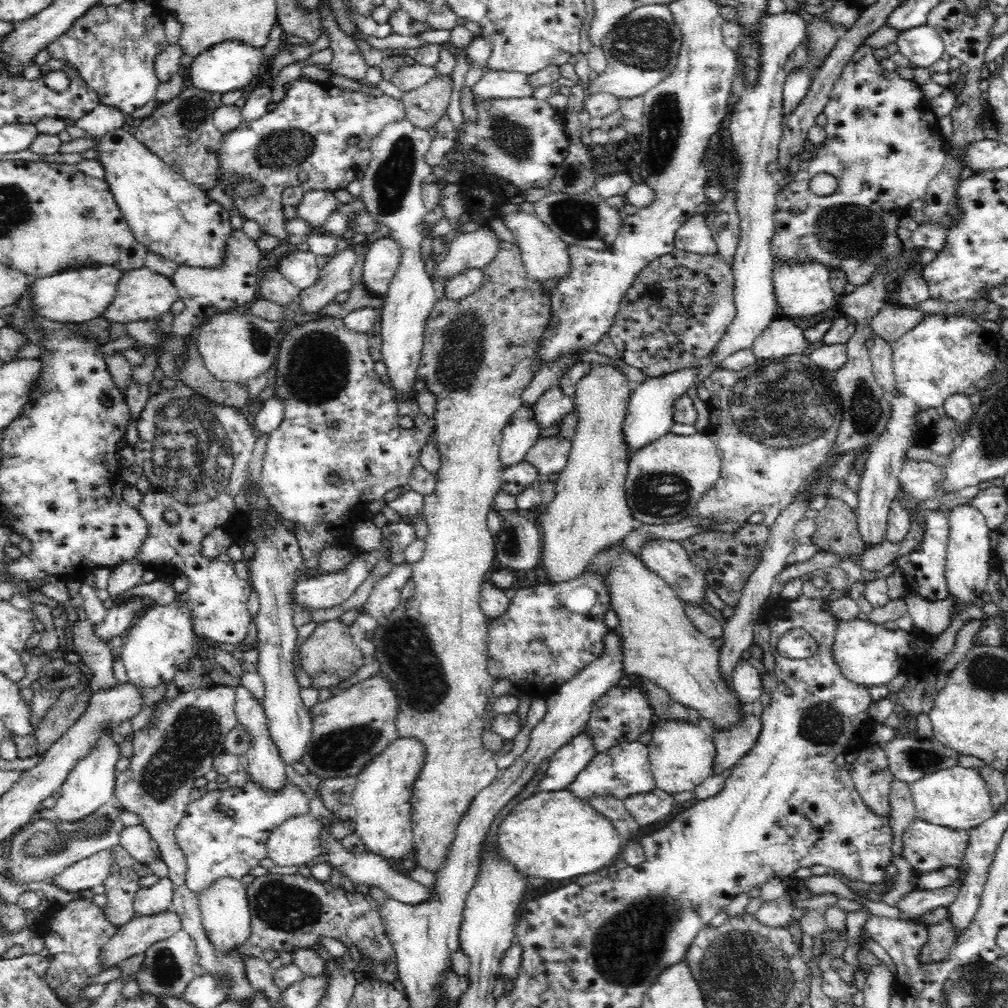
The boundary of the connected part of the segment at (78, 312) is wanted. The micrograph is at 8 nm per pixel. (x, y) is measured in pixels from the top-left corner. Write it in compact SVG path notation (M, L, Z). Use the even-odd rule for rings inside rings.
M98 264L98 266L82 266L82 268L69 268L68 271L57 273L45 278L32 279L30 288L31 307L37 314L52 322L65 322L77 324L98 318L112 302L118 282L124 272L111 264Z

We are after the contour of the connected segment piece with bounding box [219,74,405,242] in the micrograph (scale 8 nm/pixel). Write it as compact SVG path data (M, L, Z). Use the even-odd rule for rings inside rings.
M303 74L292 80L292 86L284 90L285 95L280 102L272 102L268 111L256 120L243 120L238 128L234 128L223 136L219 151L219 171L231 186L240 186L242 182L260 182L263 190L251 198L233 198L236 213L244 219L254 220L260 225L262 234L270 234L278 238L278 242L289 240L286 232L286 218L283 214L282 192L290 186L301 187L304 191L324 190L338 191L346 189L357 179L358 167L355 164L355 155L360 149L371 149L372 140L380 135L380 130L394 122L404 120L404 103L392 96L372 96L364 92L340 89L336 84L319 83L306 78ZM350 137L360 138L357 146L347 144ZM301 171L308 173L308 180L301 182L298 174Z

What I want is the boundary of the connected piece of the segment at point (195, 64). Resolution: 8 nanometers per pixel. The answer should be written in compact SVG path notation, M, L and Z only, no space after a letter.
M226 41L215 44L202 54L195 56L189 66L191 84L194 87L208 92L220 92L222 94L238 89L248 89L257 80L262 72L263 51L261 48L244 44L240 41Z

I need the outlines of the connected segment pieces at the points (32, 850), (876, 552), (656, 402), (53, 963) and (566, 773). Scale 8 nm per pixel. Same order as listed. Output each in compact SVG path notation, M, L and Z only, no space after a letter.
M114 801L103 804L88 818L76 822L61 822L59 818L49 822L38 815L11 837L9 858L4 872L7 871L15 882L50 884L52 878L75 862L119 844L122 828L124 823L120 819L118 804Z
M911 522L910 530L906 538L897 543L891 543L884 539L876 546L865 547L865 551L858 555L861 568L866 570L882 571L884 566L892 561L898 560L901 556L912 552L916 546L920 545L925 529L923 522Z
M700 366L692 368L682 368L676 372L670 372L666 375L647 377L642 384L638 386L630 395L627 411L624 416L623 437L627 446L627 455L632 456L638 448L662 438L670 433L674 424L673 404L674 401L686 391L696 380L696 371Z
M91 889L78 891L78 898L62 905L60 911L51 914L45 919L45 925L41 930L44 946L48 950L49 967L46 980L52 992L62 1003L72 1006L80 1000L80 992L92 984L92 978L98 972L104 972L106 965L100 961L100 952L114 934L118 927L112 925L103 908L96 906L92 899L95 894Z
M584 730L550 757L546 773L540 781L540 792L568 789L574 779L596 755L591 736Z

